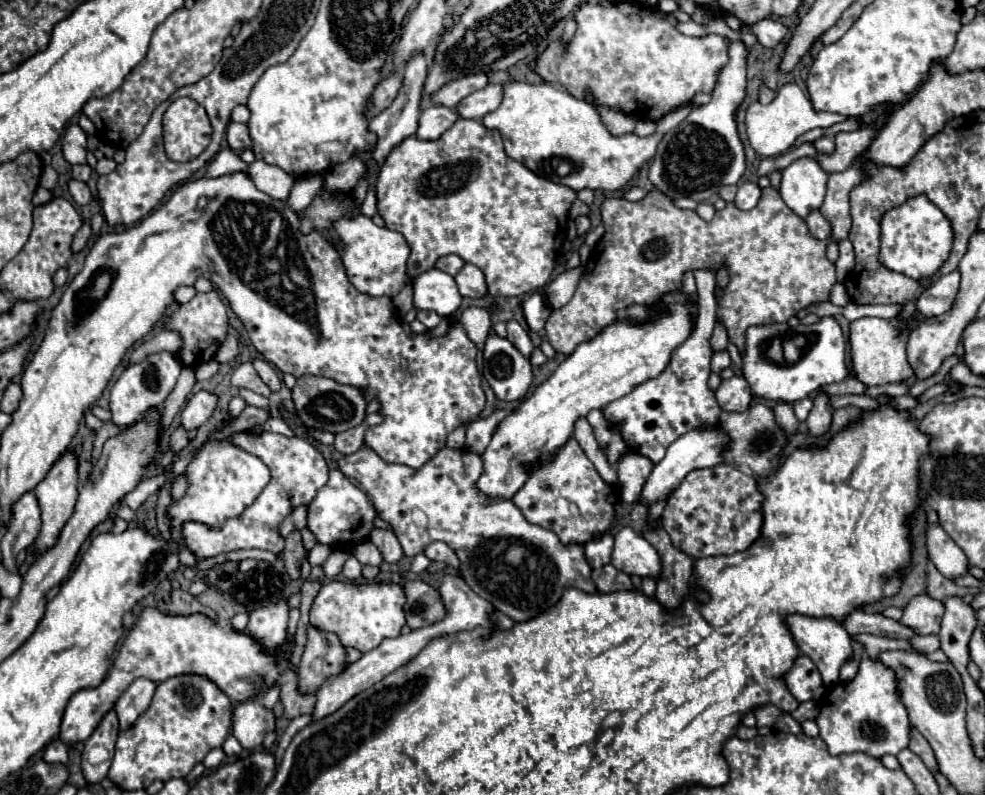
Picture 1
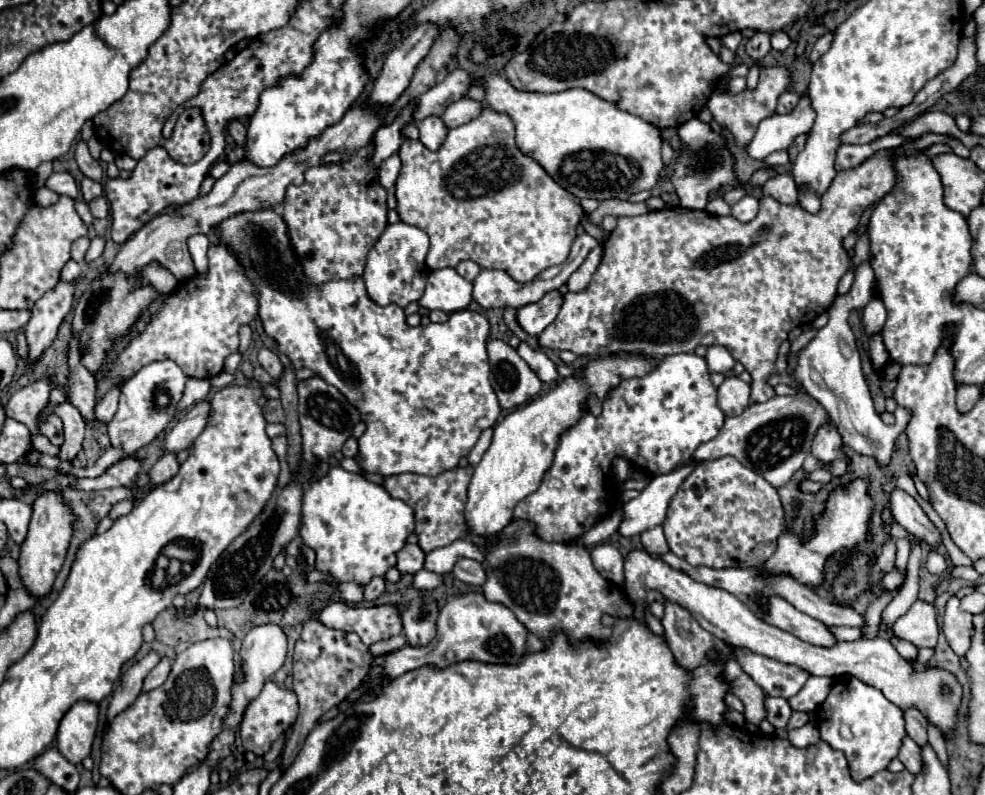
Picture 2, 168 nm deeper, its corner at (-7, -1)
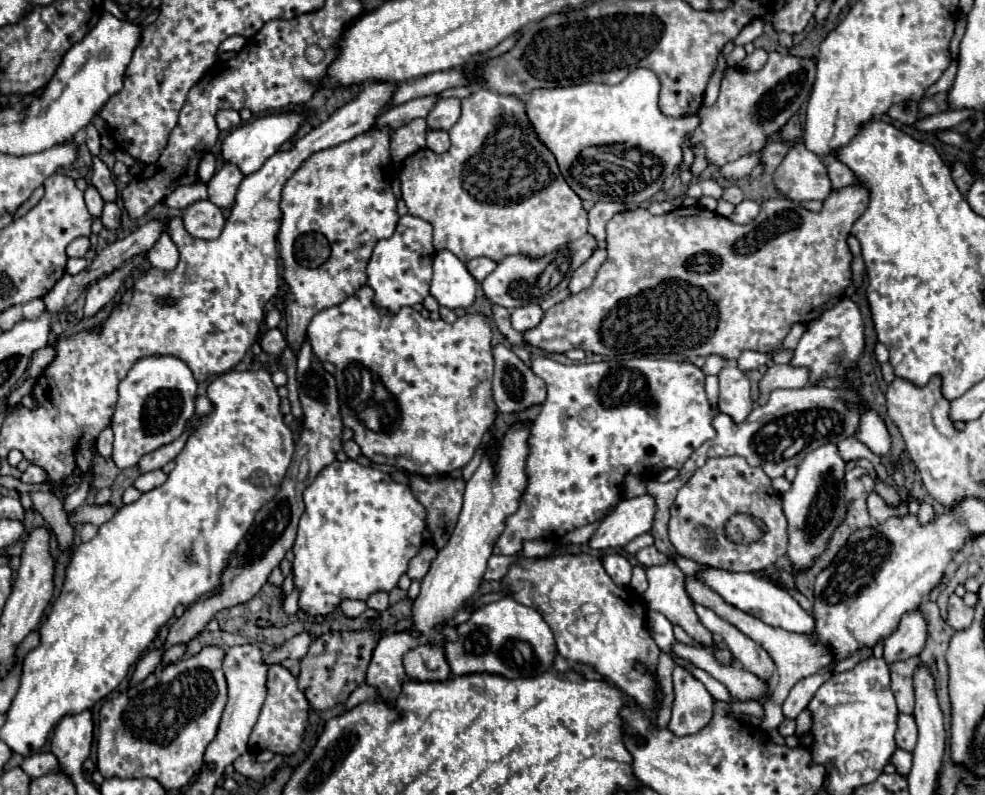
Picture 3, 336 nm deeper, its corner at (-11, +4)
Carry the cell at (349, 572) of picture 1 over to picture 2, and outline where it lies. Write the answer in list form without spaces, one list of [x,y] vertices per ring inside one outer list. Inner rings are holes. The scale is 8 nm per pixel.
[[[354,581],[340,583],[338,591],[340,591],[342,601],[346,601],[346,603],[360,603],[364,599],[364,587],[358,585],[358,583],[354,583]]]

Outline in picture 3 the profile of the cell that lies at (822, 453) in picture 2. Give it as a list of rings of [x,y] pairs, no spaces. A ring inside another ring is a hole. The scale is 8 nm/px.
[[[834,444],[820,446],[812,450],[804,462],[798,464],[796,478],[792,480],[790,490],[782,492],[782,508],[788,520],[788,550],[786,556],[794,570],[808,570],[814,566],[814,560],[828,548],[834,530],[840,526],[846,514],[846,482],[844,482],[846,462],[838,456]]]

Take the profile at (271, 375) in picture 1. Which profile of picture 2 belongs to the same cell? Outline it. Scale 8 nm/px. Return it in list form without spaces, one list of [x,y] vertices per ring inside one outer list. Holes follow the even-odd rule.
[[[260,349],[258,361],[260,361],[260,365],[262,365],[274,379],[280,379],[280,377],[282,377],[284,367],[282,367],[282,363],[280,363],[280,359],[278,359],[276,353],[272,353],[272,351],[268,351],[268,349]]]

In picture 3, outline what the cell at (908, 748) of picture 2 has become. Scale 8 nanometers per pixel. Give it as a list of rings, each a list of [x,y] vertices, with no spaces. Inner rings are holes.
[[[898,714],[898,730],[896,730],[896,746],[902,750],[912,752],[918,740],[918,728],[914,722],[914,716],[910,714]]]

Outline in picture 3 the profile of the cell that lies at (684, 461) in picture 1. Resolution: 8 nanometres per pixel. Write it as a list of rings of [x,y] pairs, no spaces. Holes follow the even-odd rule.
[[[644,494],[640,498],[624,498],[614,512],[610,512],[596,532],[590,536],[588,546],[594,550],[608,550],[608,548],[622,548],[630,540],[634,540],[640,534],[650,532],[652,520],[654,520],[656,504],[650,494]]]

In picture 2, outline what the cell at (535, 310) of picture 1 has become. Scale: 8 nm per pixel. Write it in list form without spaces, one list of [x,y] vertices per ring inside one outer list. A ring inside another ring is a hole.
[[[548,291],[540,301],[518,309],[518,323],[528,331],[528,335],[538,337],[556,319],[560,307],[562,295],[558,291]]]

